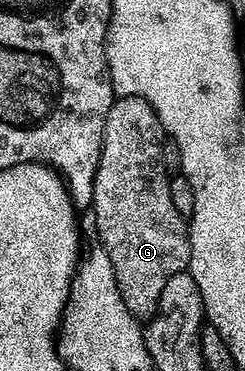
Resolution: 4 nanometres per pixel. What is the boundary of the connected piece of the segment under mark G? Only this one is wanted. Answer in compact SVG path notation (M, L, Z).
M116 98L110 112L104 118L102 152L98 160L98 172L94 176L94 196L90 213L96 217L98 245L110 256L114 268L116 287L126 304L126 308L138 320L147 320L155 314L162 288L166 280L175 274L183 274L190 260L190 236L188 222L174 208L170 197L170 177L164 167L164 147L166 135L154 108L141 98Z

